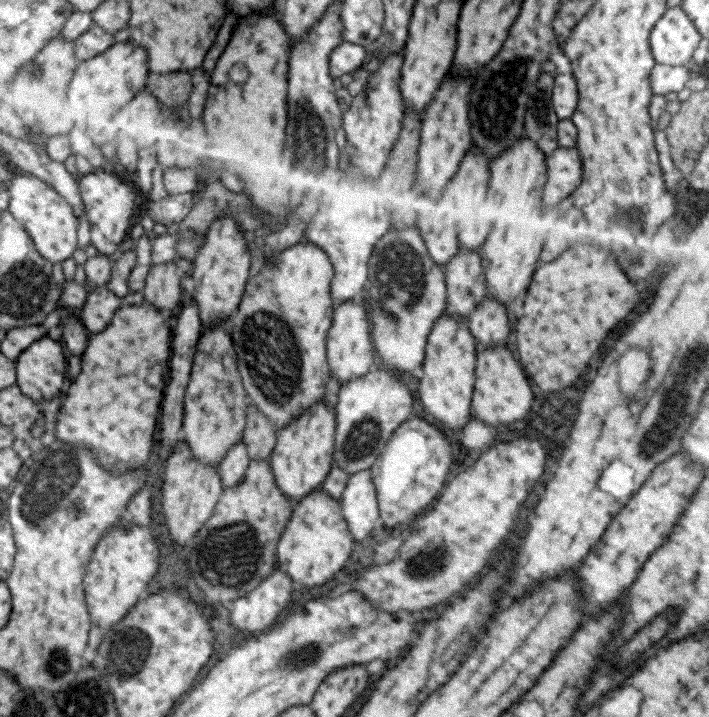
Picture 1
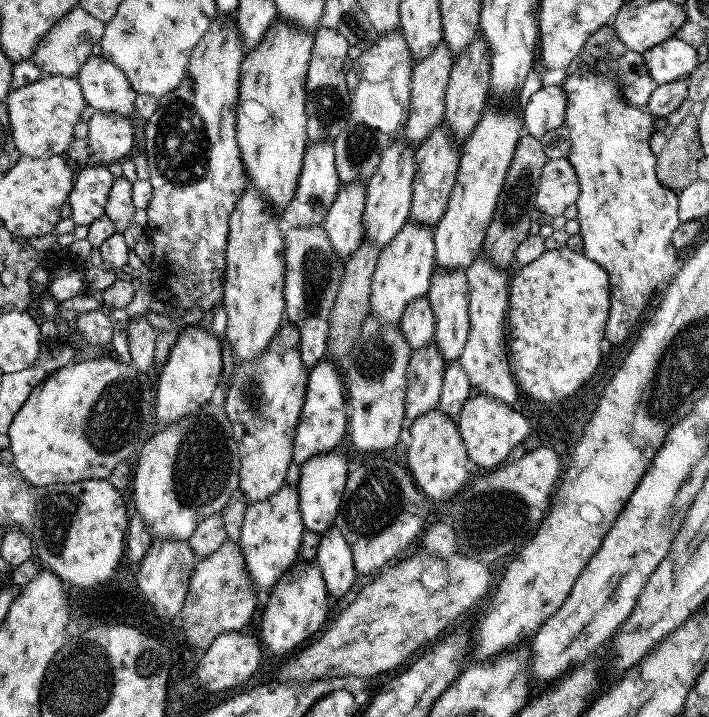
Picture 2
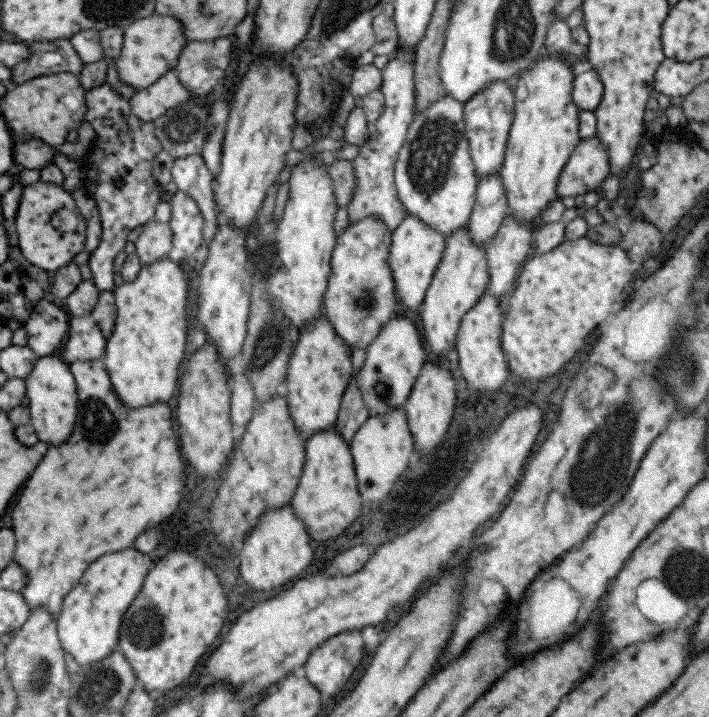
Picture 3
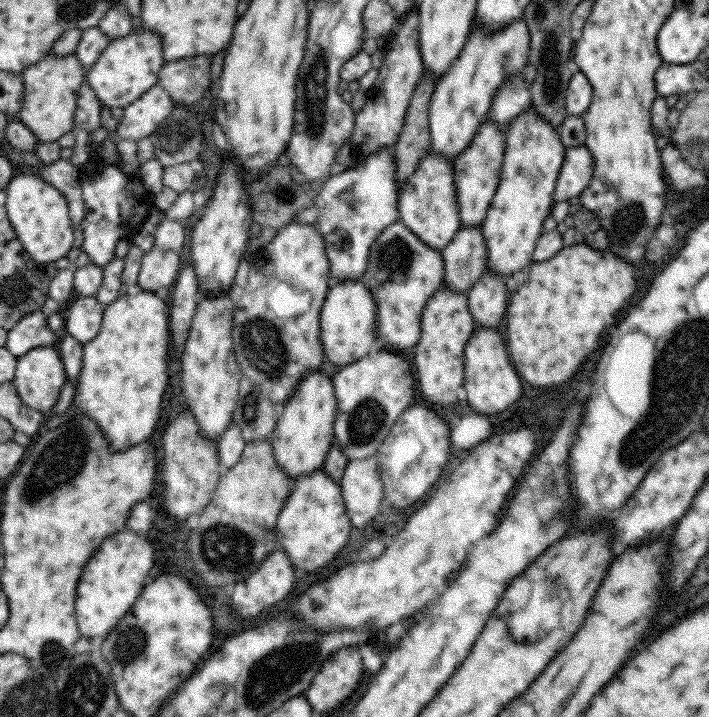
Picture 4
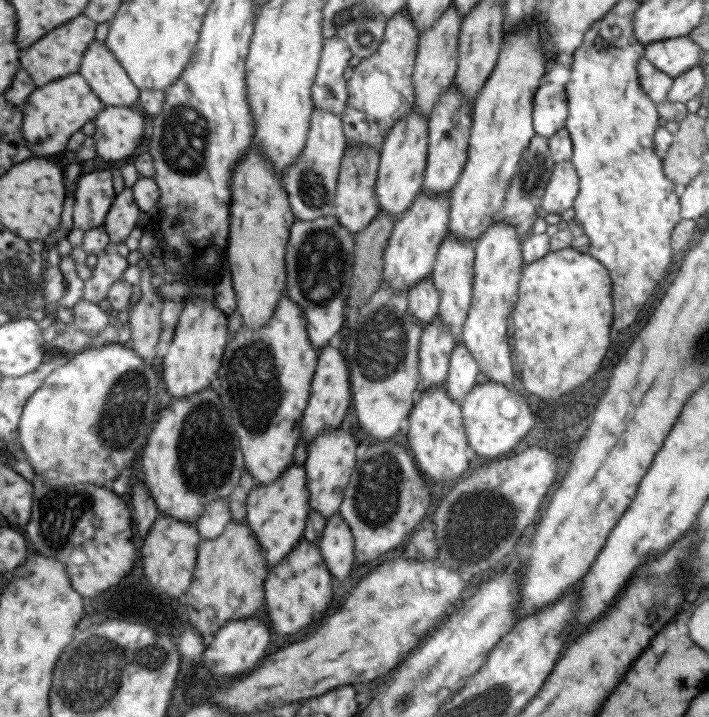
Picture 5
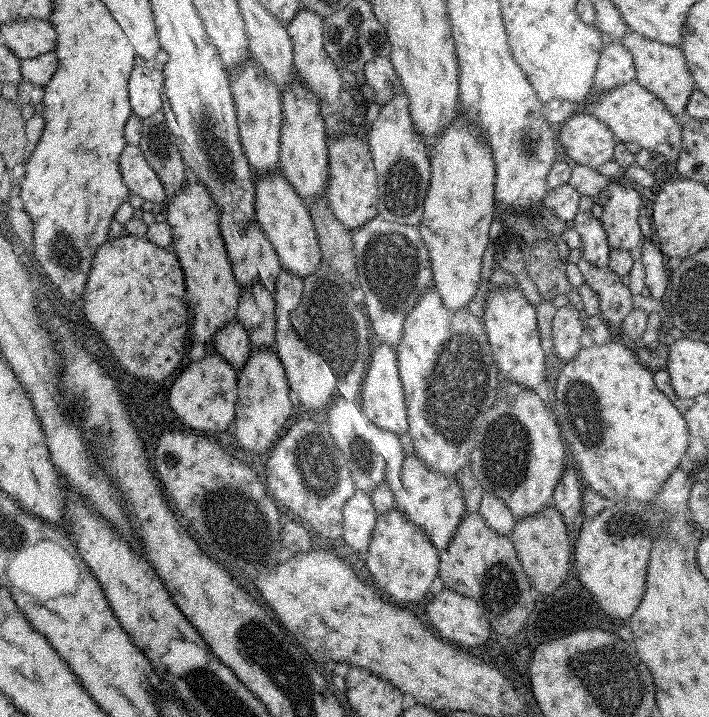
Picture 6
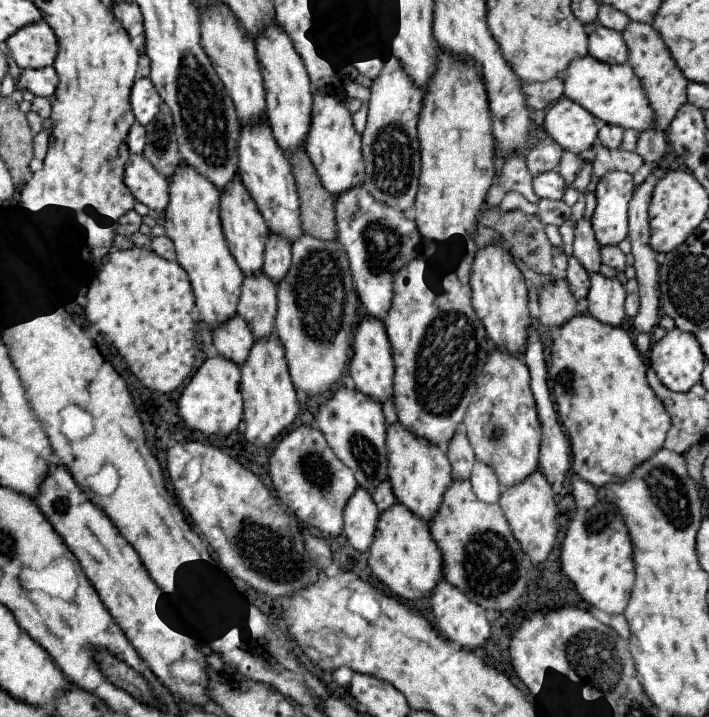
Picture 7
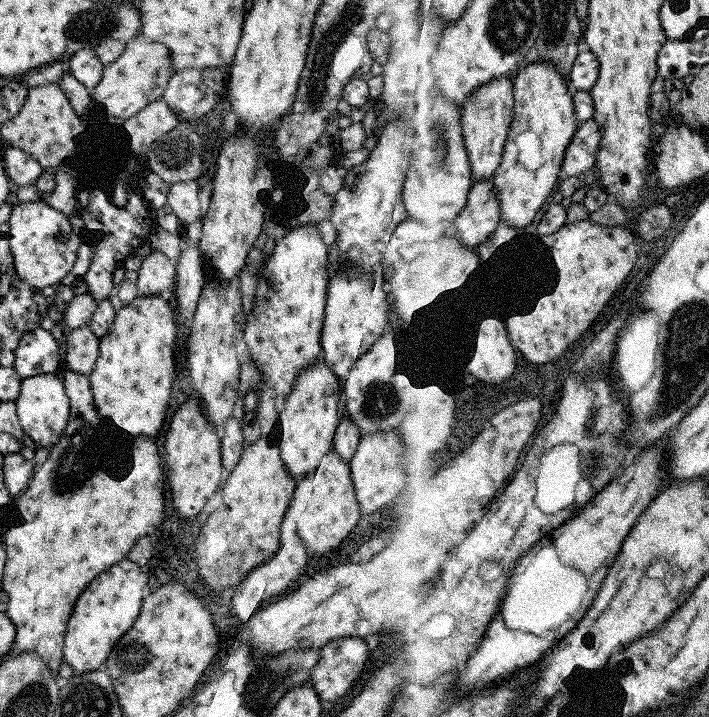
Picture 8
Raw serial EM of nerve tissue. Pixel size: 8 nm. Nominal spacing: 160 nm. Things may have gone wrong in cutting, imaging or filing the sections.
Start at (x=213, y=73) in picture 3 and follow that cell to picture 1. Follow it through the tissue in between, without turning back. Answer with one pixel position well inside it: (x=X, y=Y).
(x=173, y=89)

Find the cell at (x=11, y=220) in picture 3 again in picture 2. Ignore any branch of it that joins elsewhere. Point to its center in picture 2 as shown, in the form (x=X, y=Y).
(x=4, y=267)

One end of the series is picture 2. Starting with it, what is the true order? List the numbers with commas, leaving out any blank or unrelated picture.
2, 5, 6, 7, 1, 4, 8, 3

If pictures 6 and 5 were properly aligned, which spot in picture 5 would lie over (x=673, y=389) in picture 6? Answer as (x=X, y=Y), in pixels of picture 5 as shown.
(x=42, y=376)

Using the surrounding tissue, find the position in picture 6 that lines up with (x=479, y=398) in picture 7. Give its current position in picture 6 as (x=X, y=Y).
(x=486, y=411)

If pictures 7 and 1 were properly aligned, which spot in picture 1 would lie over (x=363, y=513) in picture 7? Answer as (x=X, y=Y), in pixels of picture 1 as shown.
(x=352, y=514)

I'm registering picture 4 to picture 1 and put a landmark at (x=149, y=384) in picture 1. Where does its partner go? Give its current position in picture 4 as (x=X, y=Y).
(x=142, y=383)

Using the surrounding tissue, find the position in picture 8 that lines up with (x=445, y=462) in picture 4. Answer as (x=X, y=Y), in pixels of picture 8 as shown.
(x=447, y=441)

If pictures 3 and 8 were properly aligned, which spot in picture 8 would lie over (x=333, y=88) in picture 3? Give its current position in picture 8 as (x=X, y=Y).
(x=330, y=109)

